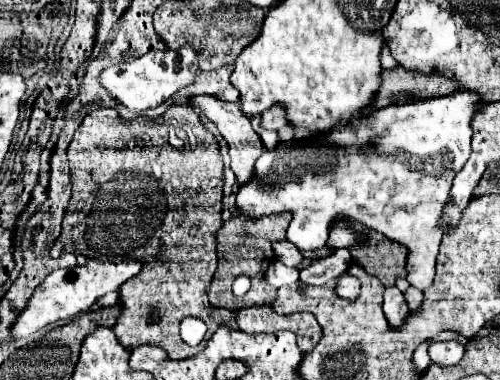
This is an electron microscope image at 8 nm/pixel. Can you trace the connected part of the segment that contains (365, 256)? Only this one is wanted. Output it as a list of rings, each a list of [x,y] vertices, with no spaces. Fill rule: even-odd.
[[[352,221],[356,231],[362,231],[368,239],[362,247],[350,249],[352,259],[362,265],[370,275],[376,275],[384,287],[394,285],[396,277],[406,275],[406,247],[400,243],[388,241],[384,235],[376,231],[368,231],[366,227]]]

